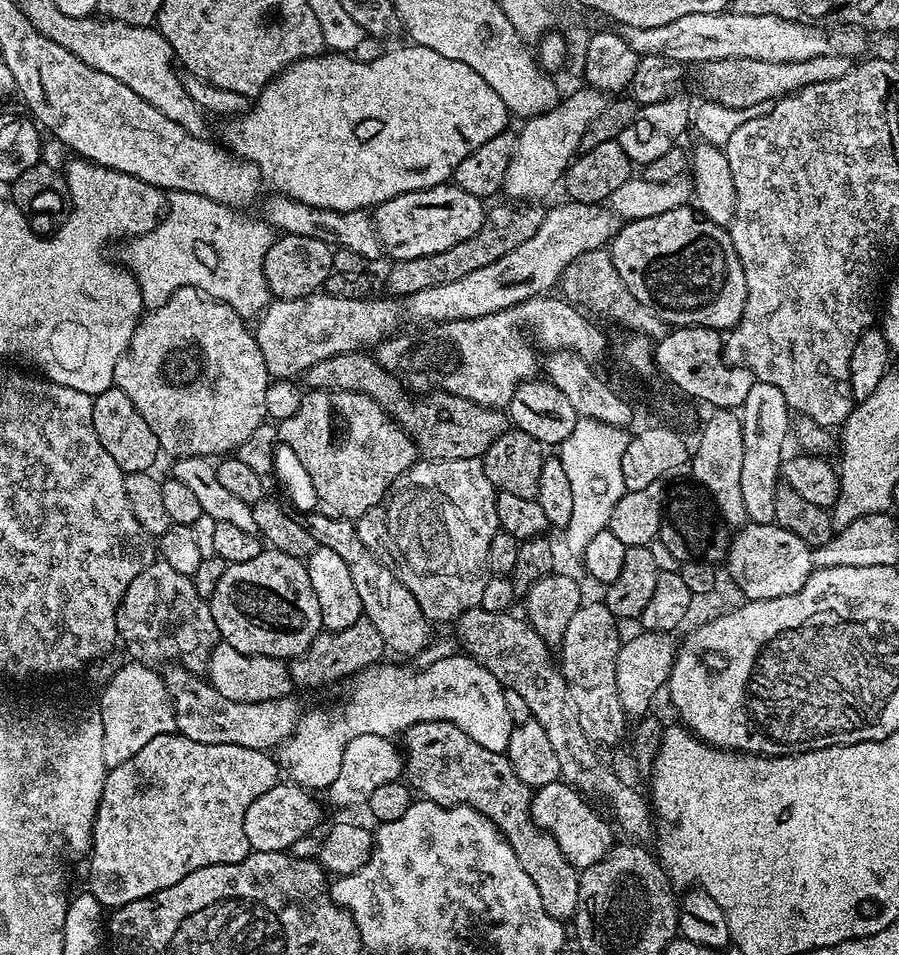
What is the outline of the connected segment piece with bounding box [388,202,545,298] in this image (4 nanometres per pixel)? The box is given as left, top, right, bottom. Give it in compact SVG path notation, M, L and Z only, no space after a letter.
M504 202L487 209L484 221L478 234L466 238L466 242L458 242L458 246L450 246L450 250L438 250L438 254L426 254L422 258L406 258L389 263L388 288L393 297L409 296L418 290L426 290L430 286L442 286L442 282L454 282L454 278L462 278L470 274L470 270L478 270L478 266L490 266L490 262L498 262L502 254L510 254L514 246L522 246L542 226L545 209L536 202Z

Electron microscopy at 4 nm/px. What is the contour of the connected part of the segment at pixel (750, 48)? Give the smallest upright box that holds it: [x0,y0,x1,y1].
[622,10,868,66]

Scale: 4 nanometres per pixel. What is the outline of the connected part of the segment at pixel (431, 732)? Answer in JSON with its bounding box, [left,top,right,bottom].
[402,720,580,922]

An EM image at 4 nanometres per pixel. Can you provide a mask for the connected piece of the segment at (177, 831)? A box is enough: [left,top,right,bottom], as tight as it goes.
[87,732,282,910]

